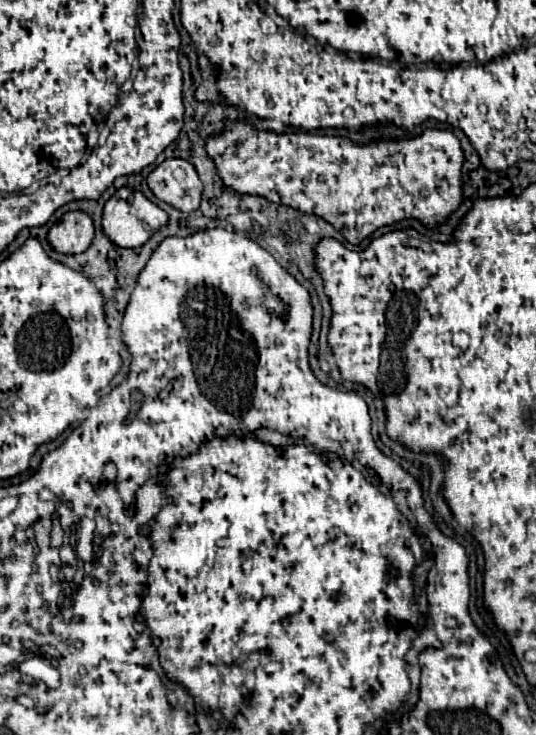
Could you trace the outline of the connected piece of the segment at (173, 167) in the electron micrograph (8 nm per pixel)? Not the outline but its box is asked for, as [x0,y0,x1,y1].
[149,159,203,211]

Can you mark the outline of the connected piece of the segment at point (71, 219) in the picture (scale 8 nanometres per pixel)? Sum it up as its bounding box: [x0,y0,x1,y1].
[47,211,93,255]

